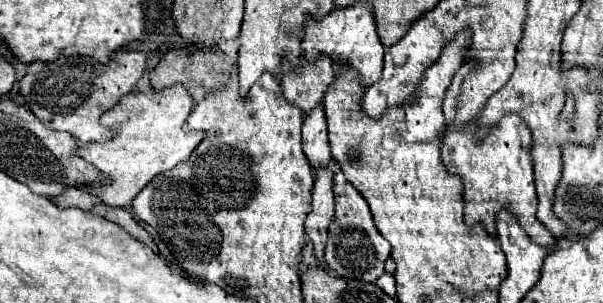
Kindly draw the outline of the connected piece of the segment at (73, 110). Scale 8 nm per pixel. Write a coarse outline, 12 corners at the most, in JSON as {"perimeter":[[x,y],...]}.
{"perimeter":[[60,57],[20,79],[28,109],[80,143],[146,69]]}

